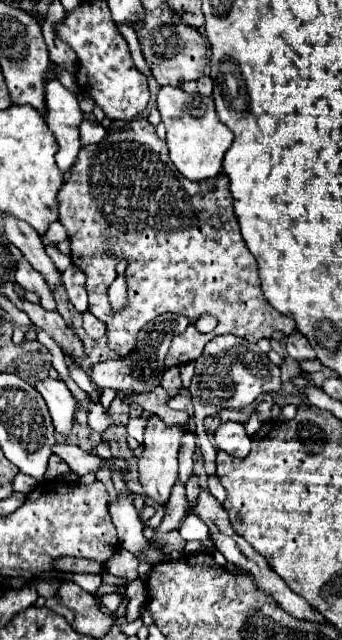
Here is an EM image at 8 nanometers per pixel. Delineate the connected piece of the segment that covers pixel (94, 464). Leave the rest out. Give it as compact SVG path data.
M56 443L52 447L52 453L58 455L76 475L86 475L90 471L96 471L100 465L100 457L92 457L72 443Z

